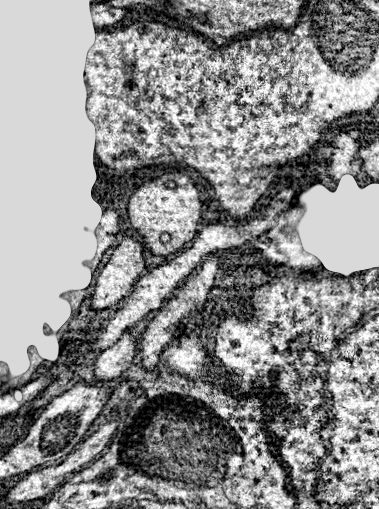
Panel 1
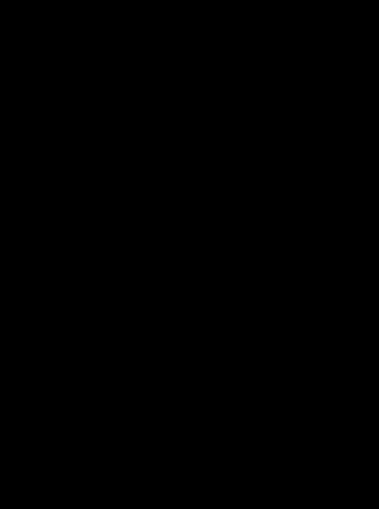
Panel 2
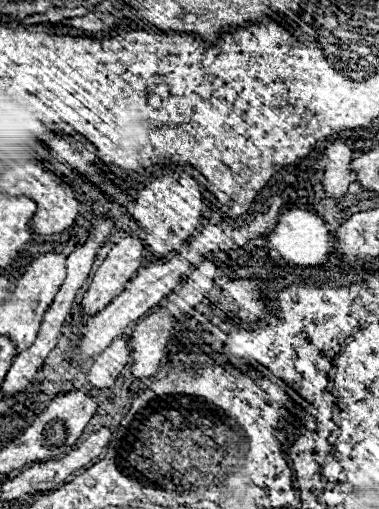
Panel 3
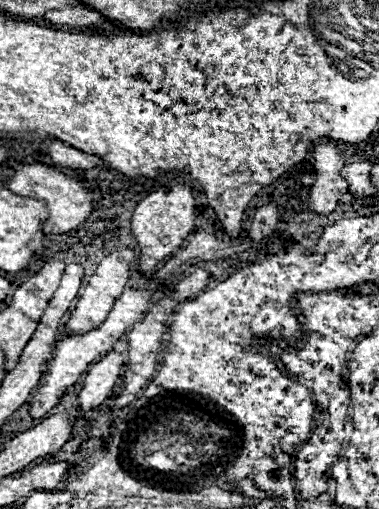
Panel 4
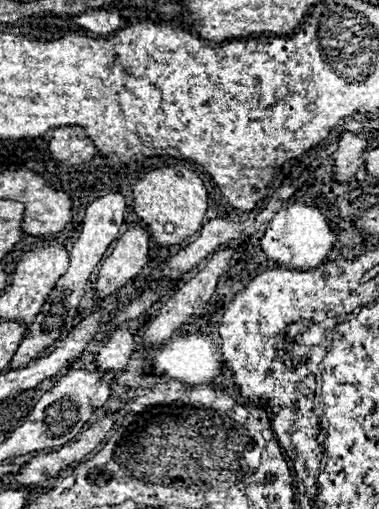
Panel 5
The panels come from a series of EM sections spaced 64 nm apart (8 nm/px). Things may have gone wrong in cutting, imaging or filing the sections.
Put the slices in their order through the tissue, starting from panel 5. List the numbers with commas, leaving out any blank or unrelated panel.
5, 1, 3, 4

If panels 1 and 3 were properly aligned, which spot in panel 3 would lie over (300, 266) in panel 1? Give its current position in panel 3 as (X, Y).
(302, 265)

